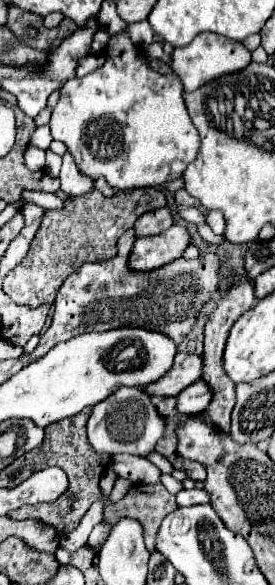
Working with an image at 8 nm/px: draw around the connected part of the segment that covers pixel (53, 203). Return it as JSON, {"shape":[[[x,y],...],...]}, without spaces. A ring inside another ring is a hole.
{"shape":[[[25,190],[22,193],[24,203],[35,203],[46,209],[62,209],[64,201],[55,194]]]}

